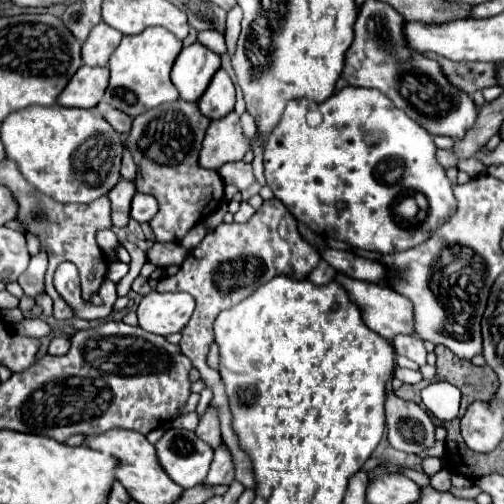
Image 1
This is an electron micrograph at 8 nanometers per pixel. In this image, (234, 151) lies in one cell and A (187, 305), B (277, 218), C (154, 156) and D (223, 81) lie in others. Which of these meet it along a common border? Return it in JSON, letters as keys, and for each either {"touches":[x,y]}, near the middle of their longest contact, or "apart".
{"A":"apart","B":"apart","C":{"touches":[200,150]},"D":{"touches":[221,117]}}

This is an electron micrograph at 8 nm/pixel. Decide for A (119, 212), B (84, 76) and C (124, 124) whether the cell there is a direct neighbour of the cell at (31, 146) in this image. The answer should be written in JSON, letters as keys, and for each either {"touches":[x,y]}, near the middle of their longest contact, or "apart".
{"A":{"touches":[114,186]},"B":{"touches":[74,106]},"C":{"touches":[107,121]}}

